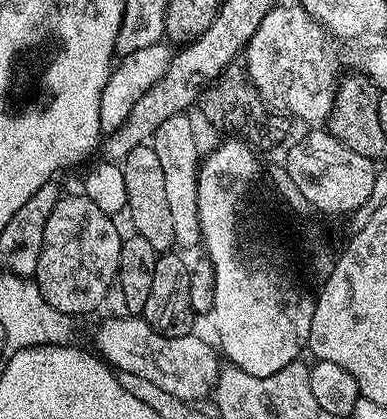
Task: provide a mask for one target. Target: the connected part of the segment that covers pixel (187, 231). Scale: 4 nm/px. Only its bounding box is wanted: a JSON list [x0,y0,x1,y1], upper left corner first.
[152,113,202,246]

